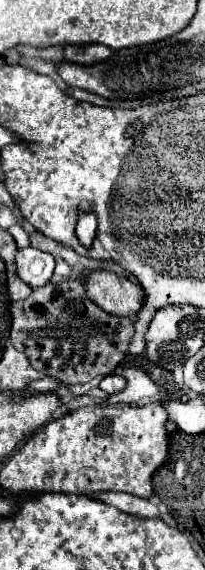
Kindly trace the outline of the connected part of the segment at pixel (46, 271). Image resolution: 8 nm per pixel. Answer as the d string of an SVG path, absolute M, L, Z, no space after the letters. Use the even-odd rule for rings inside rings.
M34 247L18 249L16 253L16 273L22 281L26 281L30 287L42 287L50 281L54 271L54 257L50 253L44 253Z

